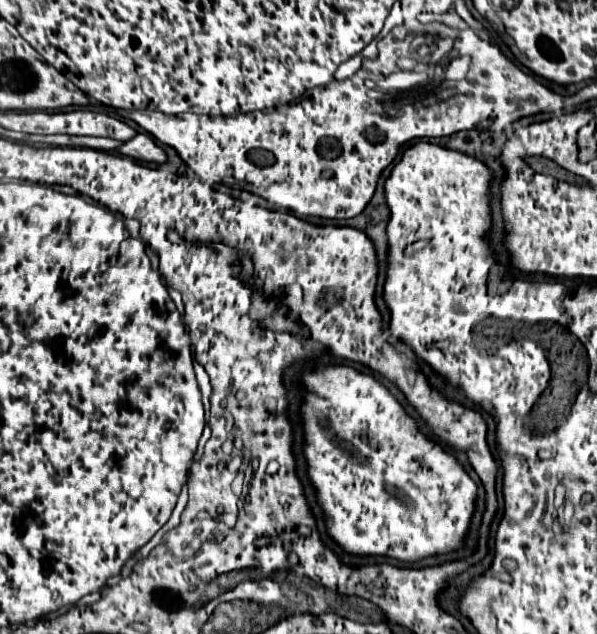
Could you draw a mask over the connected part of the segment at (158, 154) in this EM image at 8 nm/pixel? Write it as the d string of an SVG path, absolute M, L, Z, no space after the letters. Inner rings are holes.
M137 134L135 138L123 142L119 148L117 148L119 154L123 156L131 156L139 162L157 162L157 164L163 164L167 160L165 152L155 144L155 140L149 136L149 134Z

